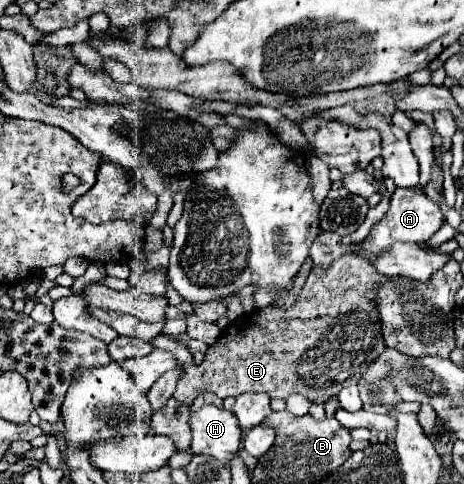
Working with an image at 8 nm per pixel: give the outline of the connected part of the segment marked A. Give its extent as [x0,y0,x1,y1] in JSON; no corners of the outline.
[361,189,443,263]

